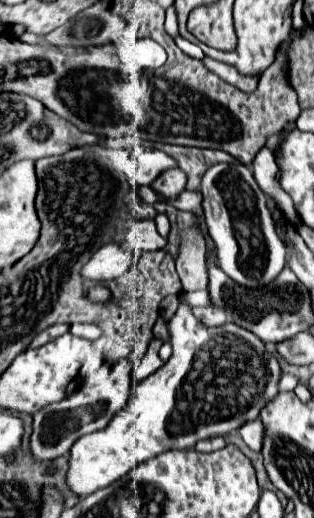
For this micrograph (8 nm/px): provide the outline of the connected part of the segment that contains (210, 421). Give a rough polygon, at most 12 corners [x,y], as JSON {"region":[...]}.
{"region":[[187,304],[171,358],[73,444],[85,498],[165,450],[255,420],[277,356]]}

